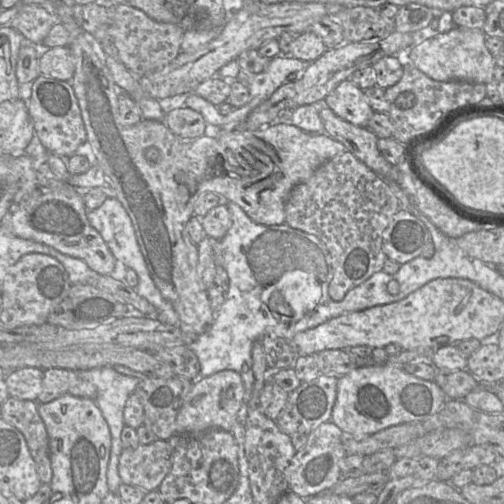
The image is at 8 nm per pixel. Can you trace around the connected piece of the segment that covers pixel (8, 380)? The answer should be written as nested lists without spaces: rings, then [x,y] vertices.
[[[25,367],[7,374],[4,381],[9,397],[35,401],[42,391],[44,370]]]

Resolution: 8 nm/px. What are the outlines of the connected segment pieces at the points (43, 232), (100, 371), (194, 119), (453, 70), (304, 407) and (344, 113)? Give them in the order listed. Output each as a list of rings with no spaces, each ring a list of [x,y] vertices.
[[[72,186],[53,191],[37,188],[22,203],[13,205],[2,223],[17,237],[83,260],[98,275],[111,275],[114,271],[116,258],[99,232],[89,223],[83,195]]]
[[[99,367],[75,372],[81,379],[91,382],[97,388],[97,396],[94,401],[106,420],[111,434],[111,451],[107,468],[107,483],[109,491],[117,493],[119,486],[122,484],[118,473],[118,463],[119,457],[123,451],[120,438],[121,431],[125,427],[123,411],[127,399],[134,393],[140,379],[120,374],[112,367]]]
[[[190,108],[172,109],[165,115],[164,124],[183,139],[196,139],[207,134],[207,123],[203,116]]]
[[[454,27],[407,51],[407,61],[435,81],[466,81],[488,84],[494,80],[493,55],[486,47],[486,35],[480,29]]]
[[[320,375],[289,392],[286,405],[275,420],[285,434],[308,435],[331,420],[337,396],[338,377]]]
[[[350,80],[339,83],[322,104],[331,109],[337,117],[359,127],[367,127],[374,113],[363,90]]]

